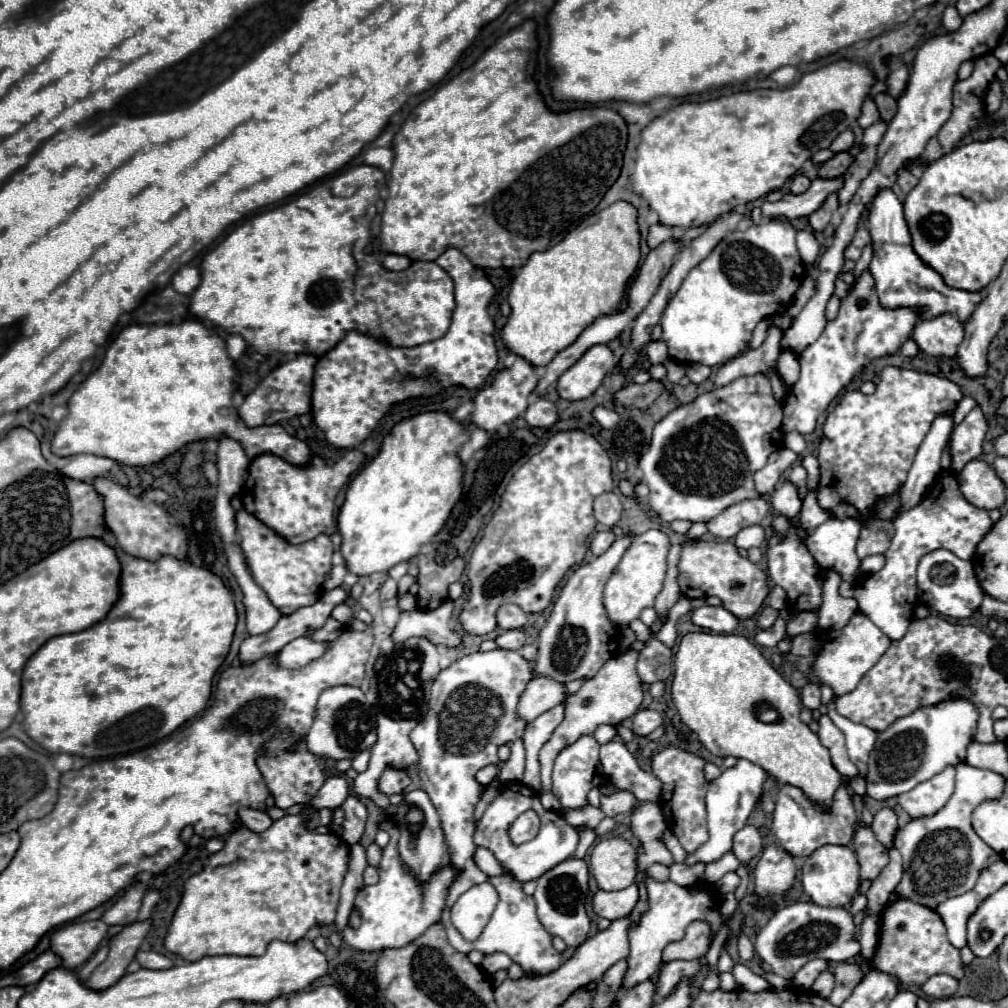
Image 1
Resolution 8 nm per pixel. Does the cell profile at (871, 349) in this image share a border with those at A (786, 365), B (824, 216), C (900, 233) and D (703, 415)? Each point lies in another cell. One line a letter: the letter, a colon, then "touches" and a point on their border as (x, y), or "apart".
A: touches (799, 372)
B: apart
C: touches (885, 307)
D: touches (782, 418)

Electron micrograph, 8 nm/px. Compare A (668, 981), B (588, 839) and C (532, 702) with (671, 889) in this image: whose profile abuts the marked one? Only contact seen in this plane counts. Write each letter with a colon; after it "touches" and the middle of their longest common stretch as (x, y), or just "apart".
A: touches (659, 971)
B: apart
C: apart

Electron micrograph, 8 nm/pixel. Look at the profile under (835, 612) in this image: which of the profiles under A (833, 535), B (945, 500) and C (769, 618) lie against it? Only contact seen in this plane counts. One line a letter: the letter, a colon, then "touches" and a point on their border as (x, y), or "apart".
A: touches (833, 570)
B: touches (857, 602)
C: apart

